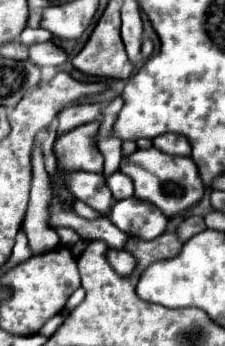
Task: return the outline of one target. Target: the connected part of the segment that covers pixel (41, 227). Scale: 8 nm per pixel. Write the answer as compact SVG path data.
M40 142L32 154L32 190L30 190L30 204L24 218L24 232L28 239L28 248L32 254L44 254L58 248L60 238L50 226L50 202L52 202L52 186L50 176L46 174Z

